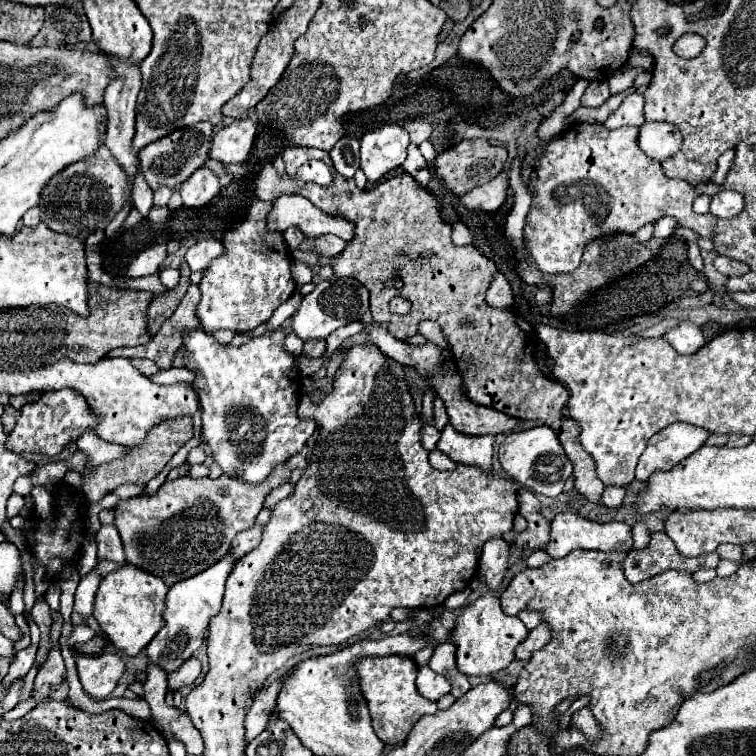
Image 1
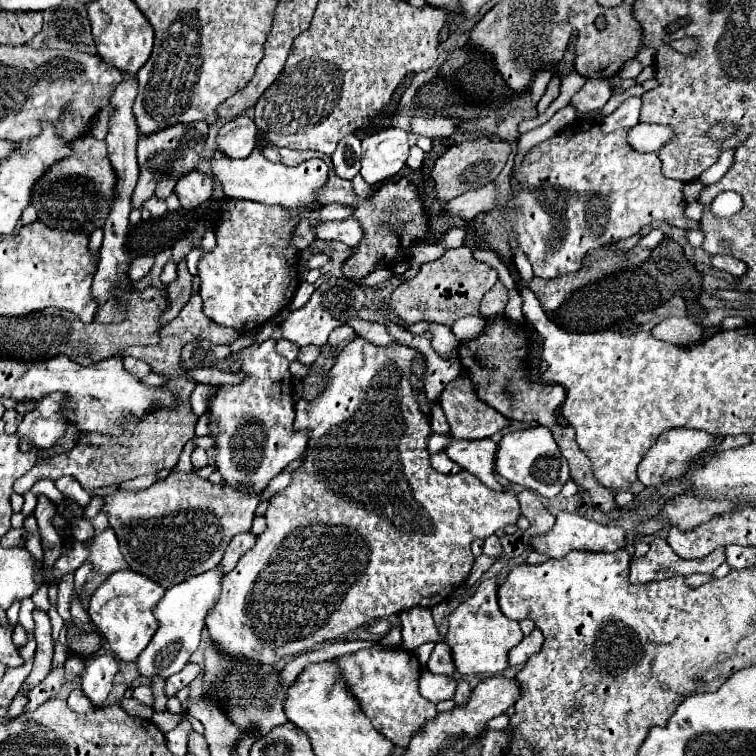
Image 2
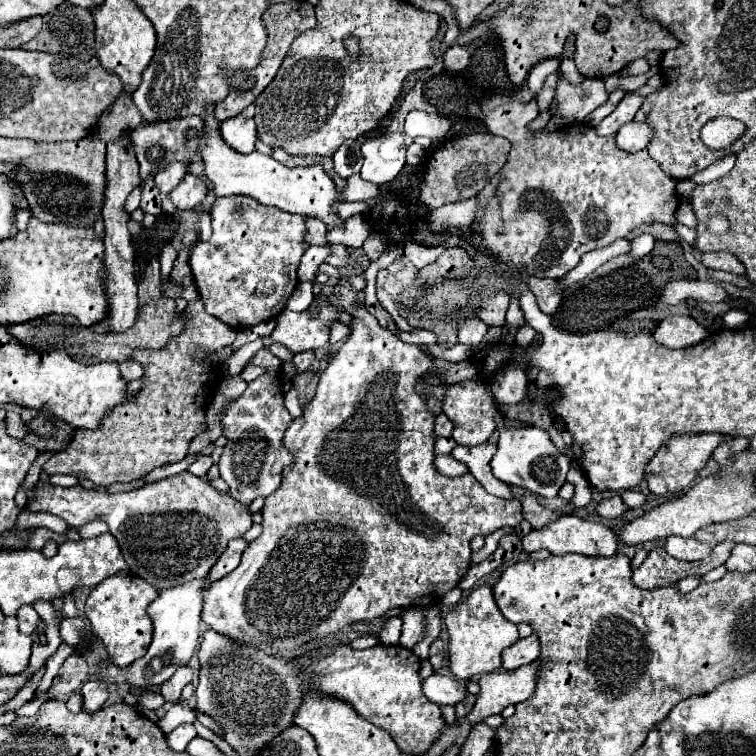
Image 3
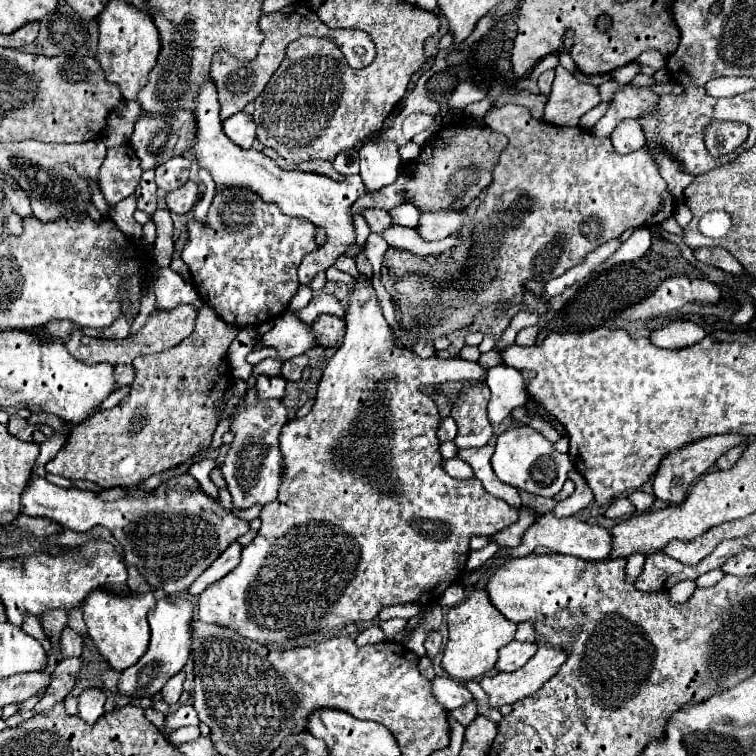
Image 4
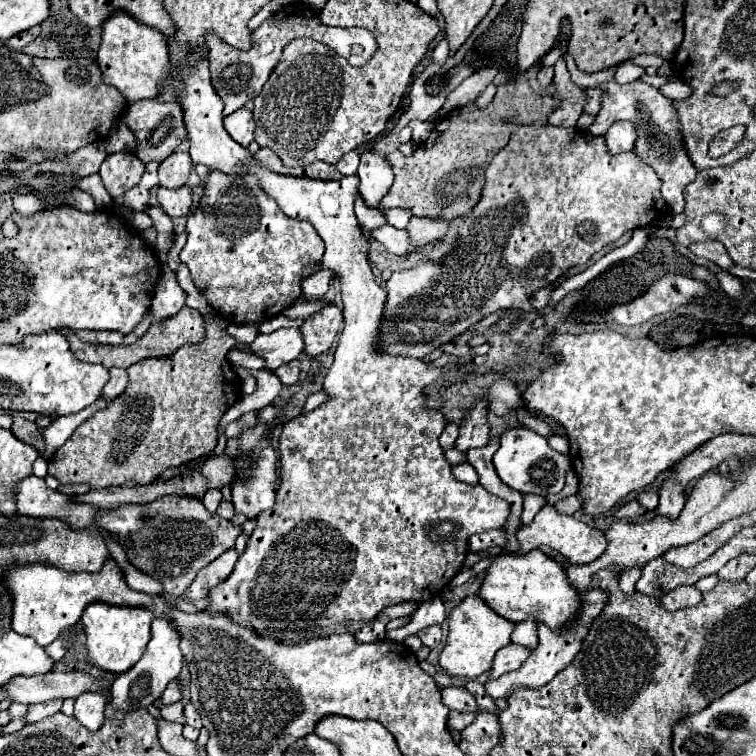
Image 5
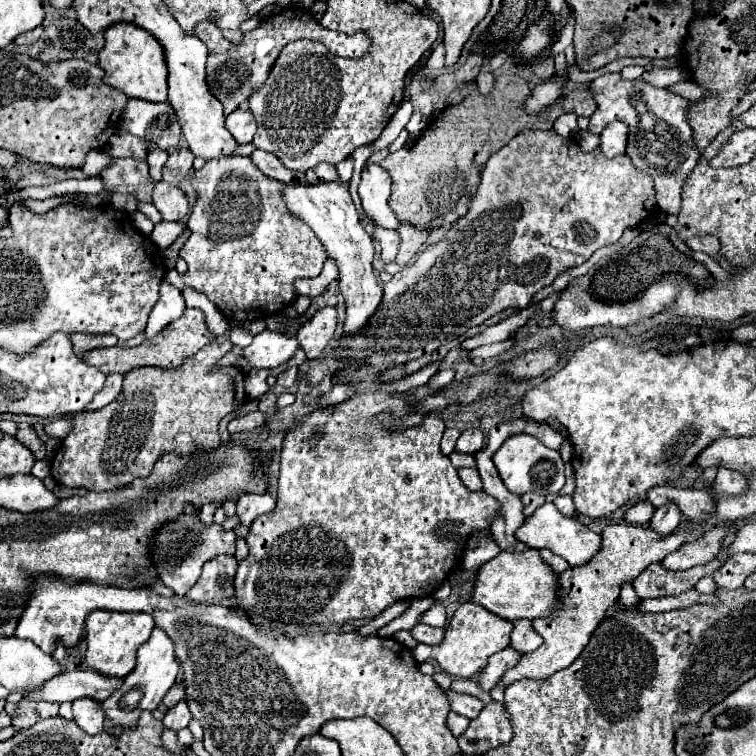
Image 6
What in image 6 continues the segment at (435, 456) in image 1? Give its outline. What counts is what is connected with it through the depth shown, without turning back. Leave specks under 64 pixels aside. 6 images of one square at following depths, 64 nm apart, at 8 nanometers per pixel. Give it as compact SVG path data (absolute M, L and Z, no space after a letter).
M460 468L458 474L460 474L460 480L464 482L464 486L468 486L472 492L482 490L482 480L480 480L476 468Z

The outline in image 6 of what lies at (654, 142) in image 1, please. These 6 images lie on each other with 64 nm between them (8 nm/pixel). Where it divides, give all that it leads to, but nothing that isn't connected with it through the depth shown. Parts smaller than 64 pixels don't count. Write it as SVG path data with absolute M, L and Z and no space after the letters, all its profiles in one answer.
M622 122L608 124L600 134L600 152L608 158L624 154L626 138L628 138L628 126L626 124L622 124Z

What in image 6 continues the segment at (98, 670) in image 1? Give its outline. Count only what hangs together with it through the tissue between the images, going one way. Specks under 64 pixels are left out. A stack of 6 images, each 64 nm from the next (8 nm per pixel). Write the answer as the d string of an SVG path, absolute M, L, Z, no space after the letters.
M80 698L72 702L72 712L74 712L74 722L86 732L86 734L100 734L104 730L104 714L100 708L100 702Z

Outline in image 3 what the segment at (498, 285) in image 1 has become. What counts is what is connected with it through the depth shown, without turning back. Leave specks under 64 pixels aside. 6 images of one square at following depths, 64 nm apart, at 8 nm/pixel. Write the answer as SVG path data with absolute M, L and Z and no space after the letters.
M494 290L480 310L480 320L488 326L504 326L506 312L509 306L509 297L502 290Z

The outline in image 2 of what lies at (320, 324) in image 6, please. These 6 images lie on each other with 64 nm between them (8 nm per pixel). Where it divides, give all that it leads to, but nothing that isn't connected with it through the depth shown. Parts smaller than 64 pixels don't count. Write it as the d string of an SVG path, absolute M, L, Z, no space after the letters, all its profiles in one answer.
M342 324L340 328L334 328L334 332L330 334L330 346L338 346L340 342L344 342L344 340L350 340L350 338L354 338L354 328L350 328L348 324Z

